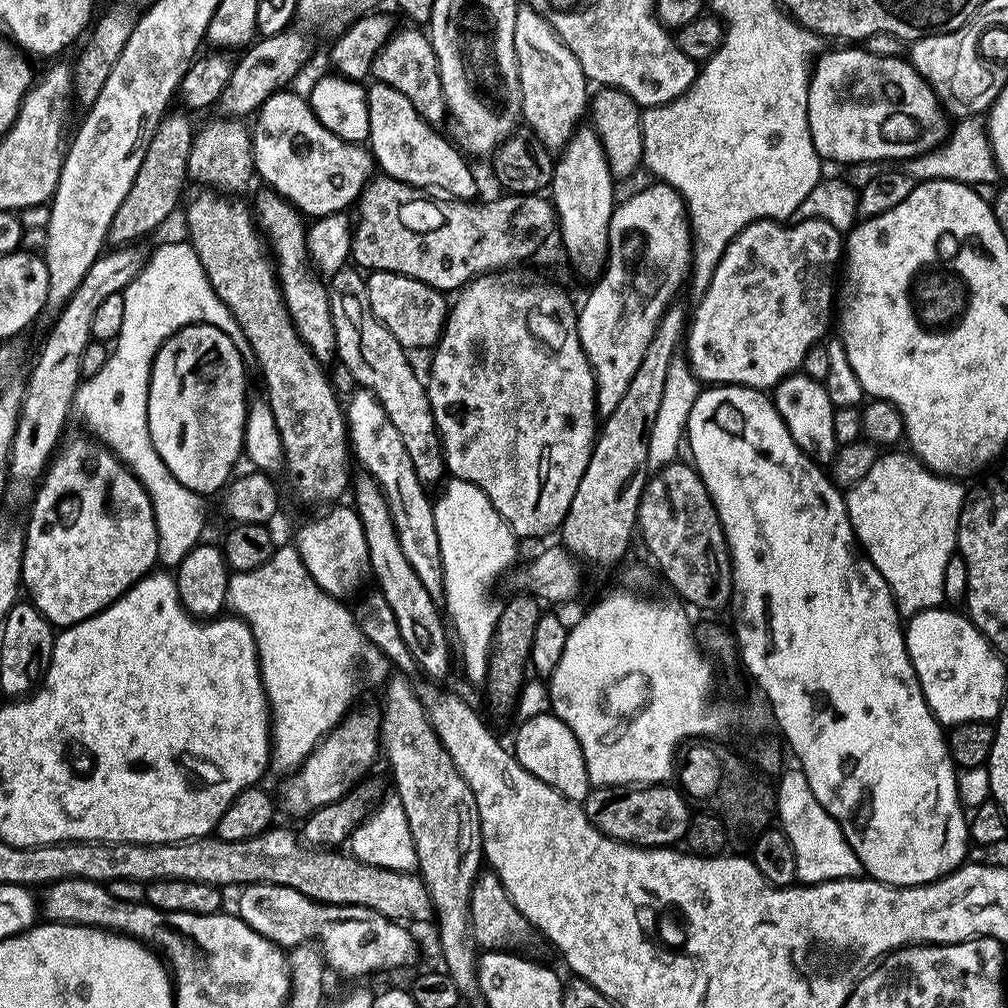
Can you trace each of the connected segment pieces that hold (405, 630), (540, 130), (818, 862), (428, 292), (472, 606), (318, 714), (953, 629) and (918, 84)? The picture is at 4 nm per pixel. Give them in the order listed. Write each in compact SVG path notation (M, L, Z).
M367 474L361 477L361 480L357 484L355 481L354 484L354 509L361 520L362 530L365 531L371 575L374 578L376 576L375 587L389 602L395 621L398 622L398 630L402 634L402 642L406 642L406 650L410 650L410 658L414 658L417 669L421 673L425 672L428 675L425 677L433 681L443 681L442 678L447 674L452 660L448 657L450 632L446 627L441 605L437 597L432 596L430 590L426 590L426 586L422 586L422 578L414 574L414 566L406 562L406 554L402 554L402 546L398 542L396 527L388 509L388 500L380 485Z
M517 7L514 18L514 54L518 64L520 110L523 123L532 127L531 135L548 148L563 149L581 127L580 115L590 108L590 81L578 58L558 38L558 34L533 8Z
M799 767L781 771L780 784L776 790L776 816L779 827L783 828L786 838L790 838L790 846L794 846L796 859L796 878L801 885L821 884L827 880L855 880L861 875L858 854L846 842L840 824L814 798L814 790L810 790L810 782L806 782L806 774Z
M372 272L367 281L370 310L374 310L382 326L386 326L386 330L390 330L390 334L398 338L402 347L406 350L428 347L431 349L440 343L444 322L450 311L445 293L431 288L426 282L418 282L414 278L393 272Z
M452 478L440 490L440 497L437 495L434 500L434 522L438 526L438 546L442 550L442 566L444 567L442 604L446 609L447 619L450 621L455 643L456 640L460 643L460 656L464 659L464 672L480 686L485 683L488 656L492 649L495 626L501 611L501 605L492 601L492 587L495 586L496 579L515 562L518 537L512 527L498 514L498 510L494 510L490 498L486 498L486 494L482 490L478 490L478 486L465 480Z
M284 544L279 545L275 552L267 562L256 571L235 572L231 573L227 582L227 607L241 619L245 620L250 626L250 630L254 634L254 642L256 643L256 653L260 659L260 680L264 683L264 693L268 699L270 709L270 759L266 769L267 775L284 776L296 772L296 770L306 762L309 751L316 747L321 740L329 733L330 723L328 724L328 716L336 716L340 718L349 711L348 699L352 696L352 691L356 688L356 671L360 668L360 659L363 658L372 669L369 670L368 676L372 680L380 680L379 682L387 681L390 675L390 661L382 655L377 648L369 643L366 643L362 630L356 625L353 611L341 599L329 595L325 592L316 581L311 578L311 575L295 545Z
M948 606L922 610L907 621L904 641L928 709L941 725L951 726L975 720L992 722L999 717L1000 705L1006 700L1006 660L972 625L967 615L960 613L959 616Z
M836 46L833 52L828 50L821 51L820 55L814 61L811 77L808 81L808 121L810 122L810 134L812 141L816 147L816 153L825 161L837 160L842 166L854 164L863 164L865 162L881 162L880 160L888 160L884 162L907 162L913 156L921 155L939 147L945 142L946 127L944 128L944 119L946 113L941 105L940 99L936 97L935 90L925 82L922 74L916 71L907 59L900 56L879 56L868 51L864 46Z

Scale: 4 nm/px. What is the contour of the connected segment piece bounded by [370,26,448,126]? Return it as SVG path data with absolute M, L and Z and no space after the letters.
M404 26L391 36L378 50L372 62L370 73L373 81L394 86L398 94L406 94L410 98L410 106L418 110L418 114L427 124L440 126L448 116L446 98L442 94L442 80L438 74L438 58L434 54L434 46L427 35L424 36L419 27Z

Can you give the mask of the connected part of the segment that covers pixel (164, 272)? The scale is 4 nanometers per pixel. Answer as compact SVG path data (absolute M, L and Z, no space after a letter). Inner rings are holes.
M164 244L153 256L149 255L144 267L124 288L122 295L126 306L126 318L122 318L122 330L111 345L106 366L102 366L98 374L87 377L76 391L74 412L75 415L84 416L85 426L93 432L91 435L105 445L108 451L114 453L126 465L129 472L138 478L140 485L148 491L156 519L156 533L160 539L159 563L165 569L175 570L182 562L182 558L190 554L192 547L201 543L203 536L200 535L204 532L204 504L200 501L203 500L201 493L191 492L189 488L182 486L182 482L178 482L178 478L170 474L166 462L158 458L158 450L154 450L154 442L148 429L148 387L152 373L152 359L156 357L164 342L184 327L186 318L195 318L202 322L208 316L217 316L224 320L228 307L215 298L204 300L210 296L208 279L204 277L204 272L199 266L180 268L180 248L176 244ZM180 292L189 292L200 300L192 300L187 304L186 301L180 300Z

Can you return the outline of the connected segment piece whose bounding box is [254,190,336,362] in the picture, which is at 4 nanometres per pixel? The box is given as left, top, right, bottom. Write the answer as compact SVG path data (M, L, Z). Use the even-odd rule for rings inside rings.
M263 190L256 196L254 219L274 257L280 293L288 307L290 318L306 346L316 359L327 362L336 356L336 331L332 321L332 311L328 301L328 290L323 279L314 275L308 259L308 233L301 213L297 212L288 201L277 192Z

